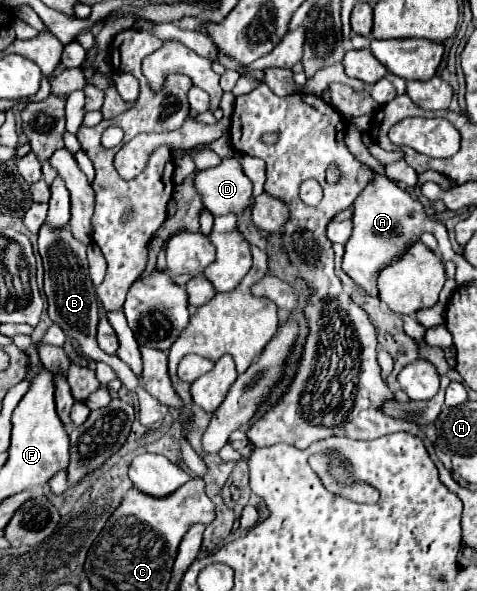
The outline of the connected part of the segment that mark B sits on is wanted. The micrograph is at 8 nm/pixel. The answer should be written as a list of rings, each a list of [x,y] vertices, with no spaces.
[[[45,224],[39,230],[39,254],[41,254],[43,266],[45,266],[45,296],[47,296],[47,312],[49,312],[49,318],[55,324],[59,324],[69,338],[73,338],[73,340],[79,342],[81,352],[89,360],[109,364],[115,370],[117,378],[123,382],[123,386],[127,390],[131,390],[131,392],[137,394],[137,398],[139,398],[139,418],[141,418],[141,424],[149,426],[149,424],[161,420],[169,412],[169,408],[163,408],[159,400],[155,400],[151,394],[147,394],[141,388],[141,384],[135,378],[133,370],[123,360],[119,360],[117,356],[109,356],[107,352],[103,352],[97,346],[95,332],[97,332],[97,320],[99,320],[99,314],[97,314],[99,300],[95,296],[91,278],[89,278],[89,272],[87,272],[87,246],[83,242],[79,242],[71,234],[71,230],[61,230],[61,234],[51,234],[51,232],[47,232],[47,224]]]

